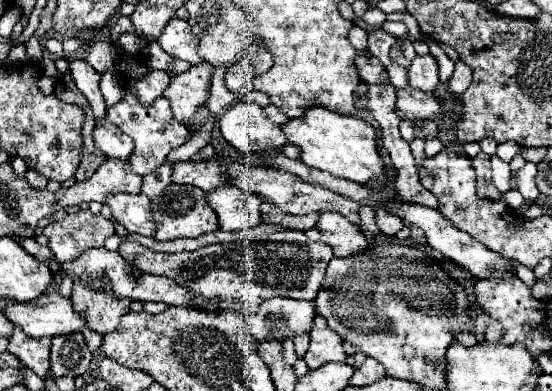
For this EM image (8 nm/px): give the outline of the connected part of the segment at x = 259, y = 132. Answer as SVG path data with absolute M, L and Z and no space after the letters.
M235 103L229 107L219 119L219 129L229 145L251 159L277 151L287 143L281 127L271 123L255 103Z

